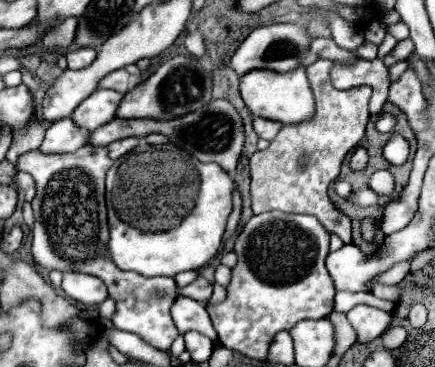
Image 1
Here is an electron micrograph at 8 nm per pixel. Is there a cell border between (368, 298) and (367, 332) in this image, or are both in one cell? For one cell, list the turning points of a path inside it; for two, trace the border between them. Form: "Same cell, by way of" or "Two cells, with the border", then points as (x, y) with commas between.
Two cells, with the border (347, 314), (356, 305), (369, 305), (369, 307), (376, 307), (377, 309), (381, 309), (381, 311), (392, 313)

